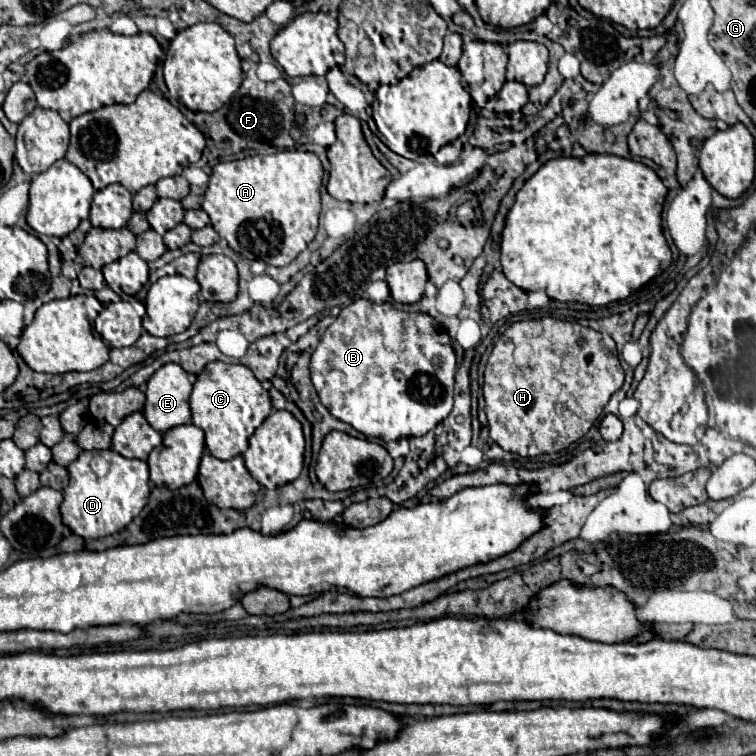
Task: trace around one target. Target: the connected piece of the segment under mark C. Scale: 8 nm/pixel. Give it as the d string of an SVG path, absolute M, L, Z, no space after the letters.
M211 362L197 376L189 398L193 424L205 432L207 450L219 460L231 460L247 450L247 440L271 412L269 392L243 364Z

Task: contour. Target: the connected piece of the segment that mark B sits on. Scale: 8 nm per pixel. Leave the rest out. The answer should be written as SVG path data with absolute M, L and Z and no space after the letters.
M357 300L353 304L349 304L347 308L341 310L341 314L335 318L335 322L325 330L325 334L321 336L319 346L315 348L313 356L311 356L311 382L321 398L321 404L341 422L351 424L357 432L365 434L365 436L373 436L373 438L381 438L383 442L391 442L391 440L399 440L399 438L411 438L411 436L423 436L429 430L433 430L443 418L447 418L447 414L453 408L453 384L455 384L455 352L451 346L451 338L445 332L445 328L429 314L423 312L405 312L405 310L397 310L393 304L383 302L371 302L371 300Z

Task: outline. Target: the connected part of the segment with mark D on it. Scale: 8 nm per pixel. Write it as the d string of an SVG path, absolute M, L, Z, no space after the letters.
M103 450L107 462L111 464L107 476L97 478L91 470L91 452L81 452L77 460L73 460L69 470L69 486L63 490L65 500L61 504L63 524L71 528L81 538L103 538L123 530L149 500L149 466L143 460L125 458L115 450Z

